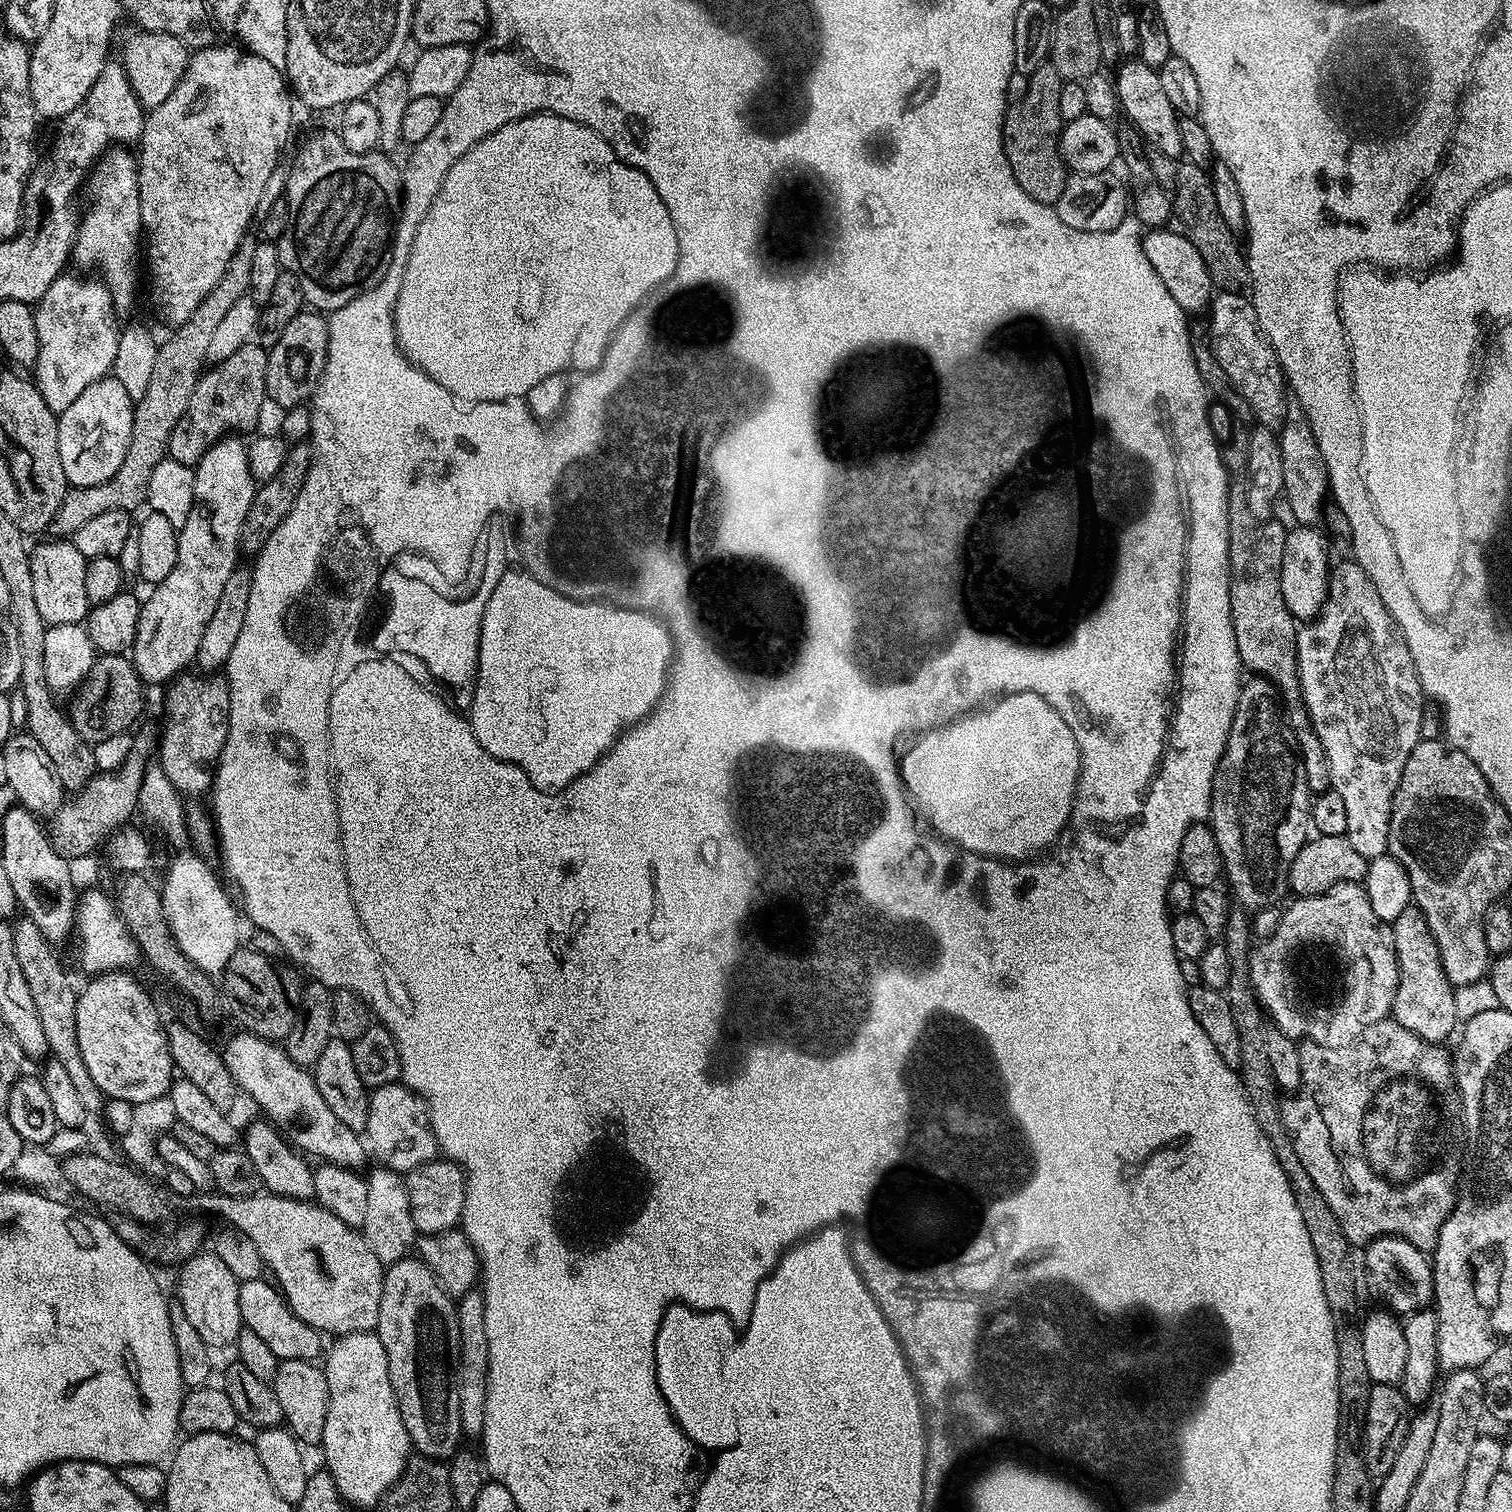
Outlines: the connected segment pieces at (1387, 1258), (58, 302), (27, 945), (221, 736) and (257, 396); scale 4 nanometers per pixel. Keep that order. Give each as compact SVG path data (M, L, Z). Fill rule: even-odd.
M1378 1236L1368 1241L1363 1252L1364 1276L1369 1286L1380 1295L1384 1303L1381 1305L1387 1306L1393 1313L1408 1314L1427 1309L1433 1303L1432 1266L1421 1249L1397 1236Z
M61 274L34 305L40 347L34 383L46 406L57 414L64 412L86 386L105 379L113 371L121 334L121 329L116 328L111 287L103 279L83 280L68 275Z
M20 916L13 921L12 933L14 934L14 954L17 955L18 966L25 975L26 984L33 996L34 1008L38 1013L38 1020L42 1025L42 1032L46 1036L46 1042L51 1057L61 1062L69 1073L69 1079L78 1093L78 1098L87 1113L96 1113L103 1105L103 1097L100 1088L90 1078L86 1064L82 1060L81 1051L78 1050L76 1032L76 998L75 987L70 986L68 976L60 962L55 947L49 943L38 926L32 919Z
M181 674L167 685L164 733L160 736L158 766L181 797L200 796L209 791L216 766L228 741L228 682L220 674Z
M249 342L230 358L215 361L197 380L186 414L170 434L168 456L183 464L196 465L218 441L229 434L239 433L239 428L252 428L260 420L260 411L266 405L266 366L268 348Z

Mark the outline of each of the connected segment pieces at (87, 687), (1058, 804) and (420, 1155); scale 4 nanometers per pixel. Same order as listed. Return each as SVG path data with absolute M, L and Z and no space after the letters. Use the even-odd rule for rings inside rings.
M97 655L95 664L75 693L76 701L70 711L74 730L92 746L106 742L111 736L123 737L124 731L134 727L136 719L144 712L144 688L145 681L136 675L136 667L127 655Z
M1033 692L1007 693L999 697L995 702L989 703L971 714L964 714L951 722L945 722L937 727L929 728L923 734L917 736L920 737L905 750L904 757L899 757L898 771L902 787L911 807L918 813L919 819L921 816L933 828L931 831L939 839L971 855L987 856L989 860L1028 862L1039 857L1045 850L1051 849L1052 845L1059 840L1061 832L1067 829L1068 817L1072 814L1072 801L1076 799L1080 779L1080 747L1070 730L1070 726L1066 726L1063 718L1038 694Z
M400 1082L371 1089L362 1136L366 1141L367 1151L371 1155L373 1152L383 1167L393 1168L401 1174L411 1172L420 1164L427 1164L438 1152L424 1101Z

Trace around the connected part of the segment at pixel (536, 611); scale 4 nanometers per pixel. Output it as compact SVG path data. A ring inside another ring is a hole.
M513 570L508 580L496 588L492 604L488 604L488 628L484 628L484 648L480 648L480 692L476 692L476 712L472 712L472 720L476 720L476 736L480 736L480 740L484 740L484 748L492 748L496 756L508 756L508 760L524 764L540 788L556 788L556 784L572 780L576 772L584 772L584 768L596 760L596 752L600 752L600 748L616 736L616 728L624 728L628 720L636 720L636 716L640 716L640 708L652 700L652 692L656 692L656 688L660 688L660 680L664 680L664 660L668 660L664 628L660 628L660 624L652 624L648 616L636 616L636 612L612 612L612 608L596 608L596 604L592 604L592 608L584 608L584 604L568 604L568 600L552 596L552 588L535 580L531 572ZM504 600L508 600L508 620L496 620L496 612L504 616ZM496 632L500 632L500 640L492 640ZM504 668L508 668L508 696L504 696Z

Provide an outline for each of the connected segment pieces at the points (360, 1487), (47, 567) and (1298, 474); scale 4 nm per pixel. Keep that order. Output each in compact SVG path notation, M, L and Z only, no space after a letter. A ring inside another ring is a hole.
M375 1331L337 1336L322 1360L328 1383L328 1409L319 1444L325 1450L324 1467L334 1478L338 1494L353 1509L372 1508L383 1501L389 1488L408 1464L413 1451L402 1414L390 1386L386 1346Z
M56 538L53 544L40 544L29 555L30 579L34 586L34 603L45 625L80 624L90 611L86 594L88 560L74 546L71 539Z
M1298 406L1287 409L1284 422L1278 432L1280 458L1282 464L1283 499L1288 499L1288 508L1292 511L1293 521L1297 525L1316 526L1320 523L1320 511L1329 495L1328 474L1320 458L1320 445L1312 437L1312 428L1304 417L1304 411Z

